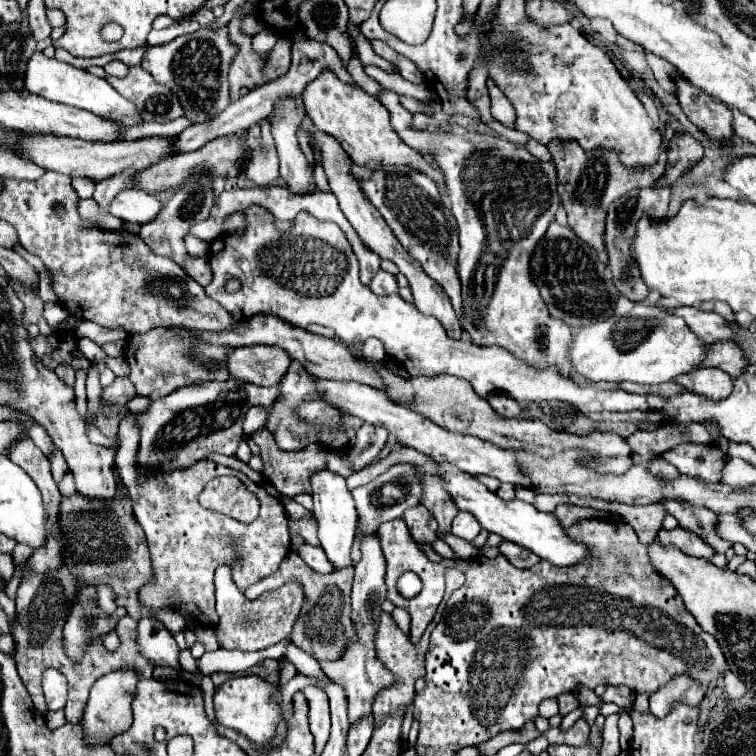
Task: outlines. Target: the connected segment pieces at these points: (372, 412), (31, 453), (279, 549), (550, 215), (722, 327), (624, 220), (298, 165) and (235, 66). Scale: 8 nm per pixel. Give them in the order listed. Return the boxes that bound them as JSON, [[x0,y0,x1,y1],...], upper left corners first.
[[314,377,534,489],[8,437,60,515],[116,419,290,627],[376,89,572,375],[672,307,734,343],[604,187,670,303],[270,99,316,195],[228,13,266,101]]

